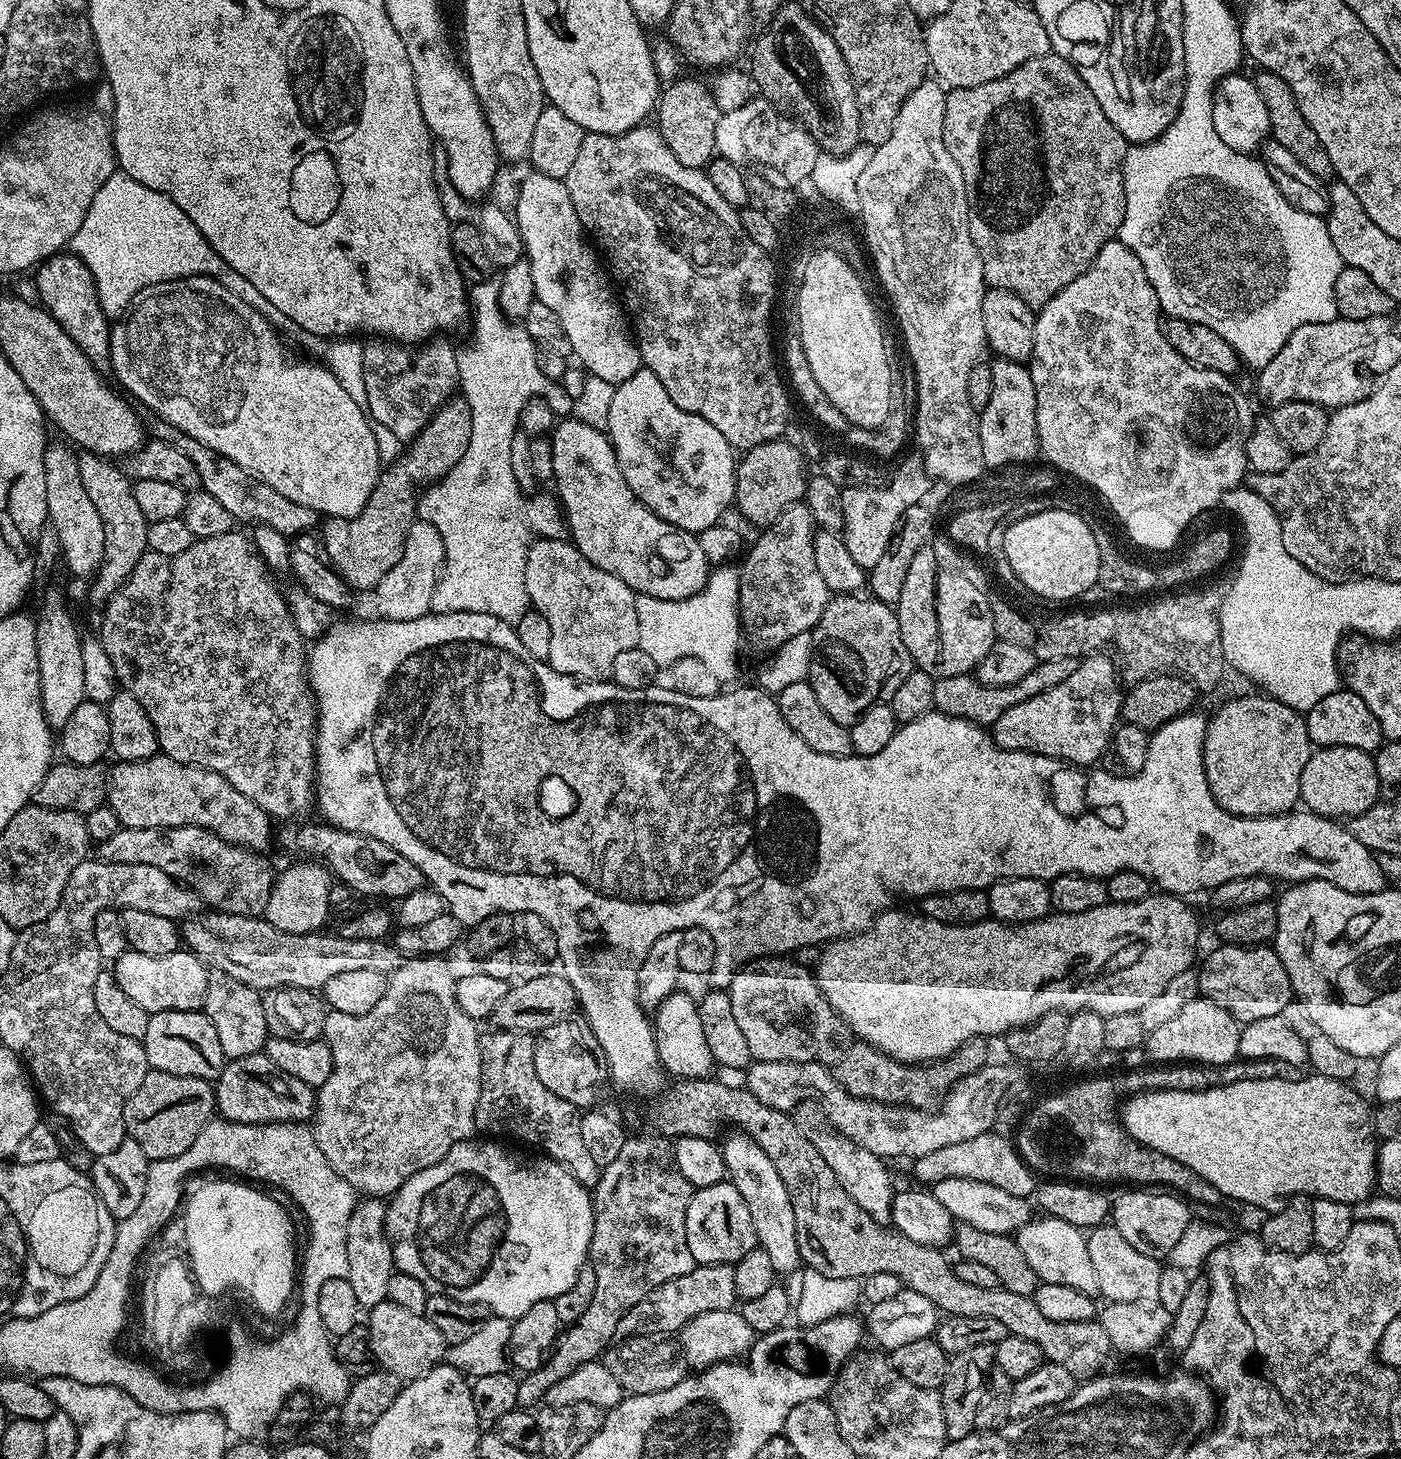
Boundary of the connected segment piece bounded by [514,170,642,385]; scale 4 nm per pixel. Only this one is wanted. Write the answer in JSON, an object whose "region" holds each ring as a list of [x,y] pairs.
{"region":[[[535,170],[529,173],[516,196],[514,219],[522,236],[530,274],[534,274],[536,299],[558,314],[558,322],[562,322],[562,330],[570,338],[571,355],[581,360],[577,361],[588,376],[597,376],[614,385],[626,382],[626,378],[642,367],[640,345],[630,335],[625,309],[617,293],[616,296],[612,293],[613,285],[602,267],[601,257],[582,235],[580,219],[564,181]]]}

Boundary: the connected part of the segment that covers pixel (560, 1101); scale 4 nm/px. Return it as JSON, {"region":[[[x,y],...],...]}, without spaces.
{"region":[[[499,1030],[489,1031],[489,1036],[485,1035],[480,1041],[480,1061],[482,1062],[482,1078],[480,1079],[480,1093],[478,1094],[478,1106],[476,1107],[476,1132],[483,1134],[488,1138],[504,1138],[500,1136],[509,1136],[512,1140],[521,1140],[524,1144],[533,1144],[536,1148],[541,1148],[543,1155],[550,1160],[556,1160],[560,1164],[567,1166],[574,1178],[578,1178],[578,1182],[584,1185],[585,1188],[595,1189],[596,1184],[600,1181],[601,1169],[596,1167],[594,1157],[588,1153],[588,1149],[582,1139],[582,1126],[580,1118],[582,1115],[581,1109],[575,1108],[570,1102],[566,1102],[566,1098],[558,1098],[558,1094],[554,1094],[551,1090],[546,1090],[546,1086],[542,1086],[542,1082],[538,1078],[538,1073],[534,1070],[534,1046],[535,1039],[527,1032],[501,1032]]]}

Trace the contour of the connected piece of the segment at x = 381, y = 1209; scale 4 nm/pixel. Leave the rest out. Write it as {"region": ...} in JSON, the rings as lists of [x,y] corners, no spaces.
{"region":[[[380,1198],[357,1199],[350,1214],[348,1233],[346,1234],[346,1259],[350,1261],[347,1278],[354,1294],[358,1297],[361,1309],[371,1310],[388,1299],[386,1289],[394,1271],[392,1262],[392,1244],[385,1231],[386,1204]]]}

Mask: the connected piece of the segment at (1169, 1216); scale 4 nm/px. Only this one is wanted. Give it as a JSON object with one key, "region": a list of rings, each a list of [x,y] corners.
{"region":[[[1132,1186],[1129,1192],[1120,1192],[1110,1200],[1110,1223],[1113,1228],[1134,1246],[1134,1250],[1139,1250],[1141,1254],[1146,1254],[1146,1258],[1164,1262],[1168,1260],[1170,1250],[1186,1234],[1188,1225],[1193,1223],[1194,1215],[1187,1208],[1179,1195],[1173,1194],[1168,1190],[1145,1190],[1140,1186]]]}

